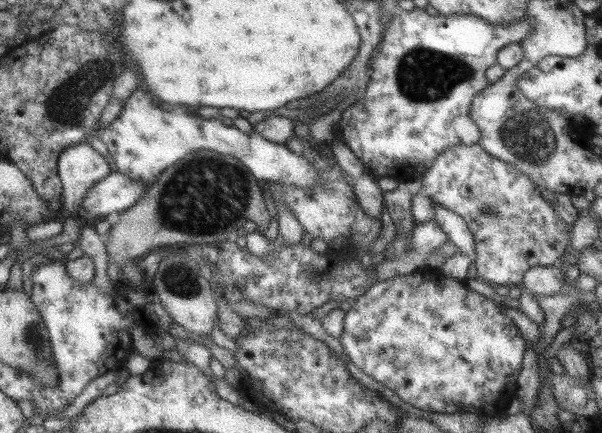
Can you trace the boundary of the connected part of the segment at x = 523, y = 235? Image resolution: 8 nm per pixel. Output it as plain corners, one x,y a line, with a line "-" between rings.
479,144
447,147
423,176
424,193
442,207
458,213
474,234
475,259
479,279
498,285
518,286
524,274
536,266
557,265
568,247
570,225
554,211
539,188
519,167
490,155

